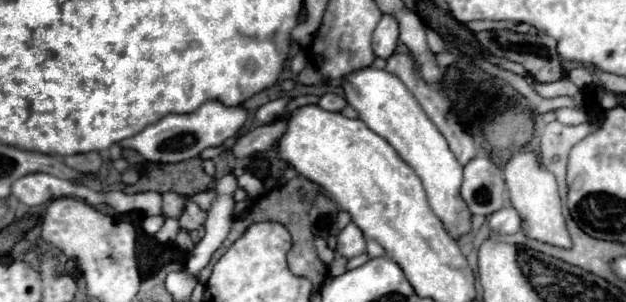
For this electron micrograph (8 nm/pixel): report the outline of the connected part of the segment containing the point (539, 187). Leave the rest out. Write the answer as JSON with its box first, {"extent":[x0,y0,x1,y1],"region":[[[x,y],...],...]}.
{"extent":[505,151,571,249],"region":[[[521,151],[521,153],[513,155],[509,159],[509,163],[505,165],[505,181],[507,181],[511,205],[519,211],[519,217],[523,219],[521,231],[529,239],[537,239],[537,241],[543,241],[543,243],[549,243],[555,247],[563,247],[563,249],[571,247],[571,237],[569,237],[569,231],[565,225],[565,217],[561,213],[557,181],[547,169],[543,169],[537,163],[535,153]]]}

